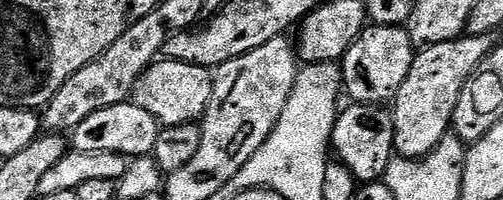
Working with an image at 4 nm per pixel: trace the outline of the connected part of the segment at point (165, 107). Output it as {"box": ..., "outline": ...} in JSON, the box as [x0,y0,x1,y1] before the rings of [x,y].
{"box":[132,61,214,126],"outline":[[[169,61],[150,66],[136,79],[133,89],[132,100],[136,107],[144,107],[148,115],[152,115],[159,123],[159,126],[188,125],[197,122],[206,114],[208,99],[212,99],[212,87],[214,86],[214,73],[202,65],[180,63]]]}

